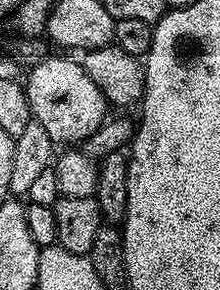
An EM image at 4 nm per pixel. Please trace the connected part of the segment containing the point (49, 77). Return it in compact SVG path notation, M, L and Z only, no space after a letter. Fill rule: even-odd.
M50 54L28 68L29 79L24 80L27 101L31 105L34 120L47 129L54 144L79 145L91 133L100 129L107 118L107 104L99 85L87 77L84 66L73 59L60 59Z

